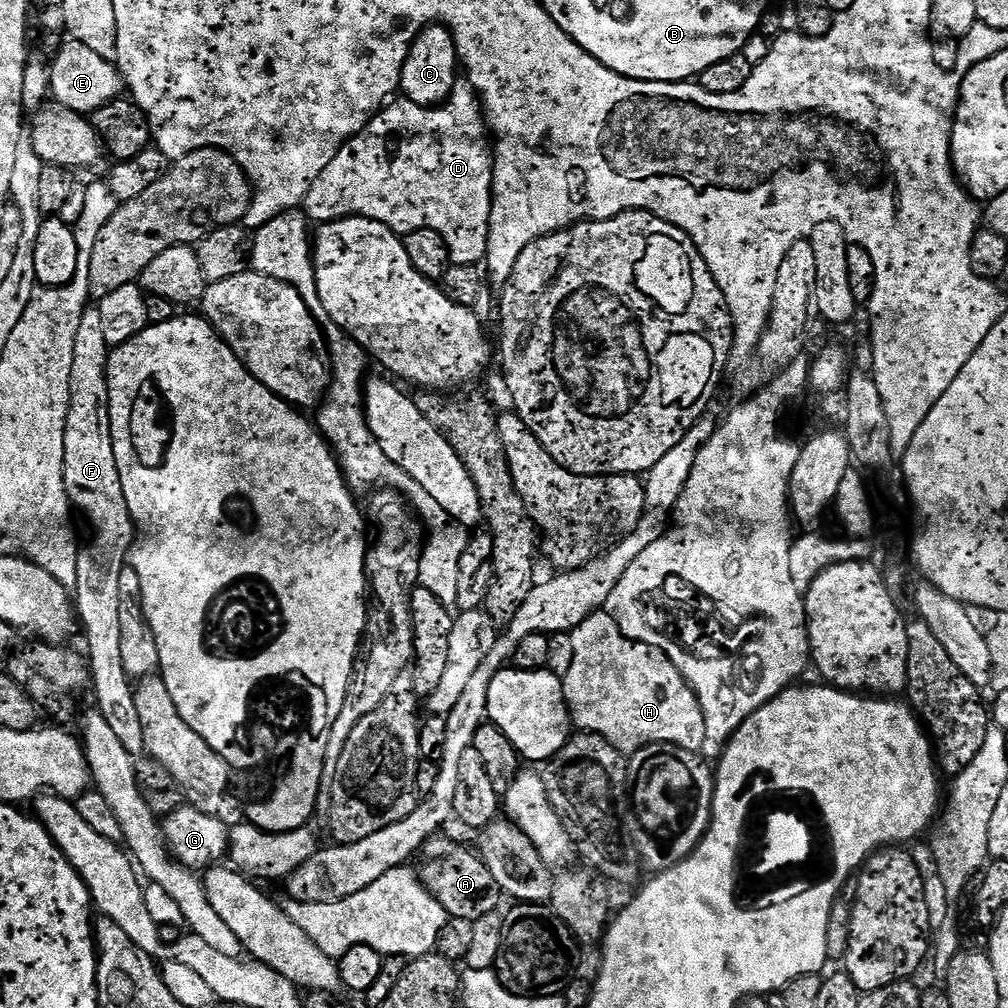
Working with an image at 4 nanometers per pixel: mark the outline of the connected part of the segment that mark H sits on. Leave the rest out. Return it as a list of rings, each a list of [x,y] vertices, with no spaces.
[[[606,611],[595,612],[570,634],[574,642],[574,663],[570,674],[562,677],[568,714],[580,732],[592,732],[606,738],[619,752],[631,754],[651,744],[673,744],[682,750],[699,753],[706,739],[706,720],[697,689],[678,672],[667,654],[646,642],[632,641],[622,634],[618,622]]]

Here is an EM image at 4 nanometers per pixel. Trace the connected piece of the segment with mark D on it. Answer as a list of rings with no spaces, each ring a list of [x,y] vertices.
[[[460,78],[457,79],[454,90],[443,104],[429,106],[418,102],[410,102],[407,98],[396,98],[385,104],[356,137],[346,141],[342,146],[342,150],[338,150],[338,154],[334,154],[334,162],[330,162],[330,166],[326,166],[326,170],[322,170],[322,174],[318,174],[314,186],[310,186],[310,194],[306,194],[302,208],[303,211],[308,211],[310,219],[316,220],[315,222],[320,224],[329,224],[331,220],[341,220],[347,216],[365,216],[374,222],[382,222],[389,230],[397,234],[422,230],[423,228],[438,230],[438,234],[442,234],[442,238],[450,250],[452,264],[479,265],[487,257],[488,239],[490,238],[492,154],[490,129],[480,103],[480,97],[467,79]]]

